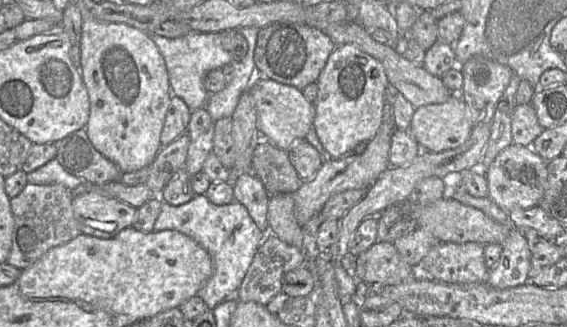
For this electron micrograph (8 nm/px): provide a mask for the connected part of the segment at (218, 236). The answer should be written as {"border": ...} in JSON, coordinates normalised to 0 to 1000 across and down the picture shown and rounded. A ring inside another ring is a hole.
{"border":[[[342,593],[333,618],[316,630],[305,630],[287,615],[270,706],[287,703],[310,703],[323,713],[370,777],[376,798],[376,835],[347,893],[369,948],[376,948],[392,920],[416,902],[450,774],[469,719],[455,700],[432,630],[422,618],[379,627],[360,593]]]}

